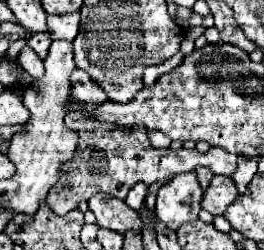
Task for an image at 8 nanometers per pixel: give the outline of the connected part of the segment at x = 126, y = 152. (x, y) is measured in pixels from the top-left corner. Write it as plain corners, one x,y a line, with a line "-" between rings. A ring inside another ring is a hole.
69,112
65,116
65,126
77,132
79,142
73,158
61,166
59,180
49,190
45,200
57,216
65,216
67,212
75,210
79,202
87,202
97,192
123,200
125,192
129,192
129,188
137,182
153,184
167,174
191,172
195,170
195,166
209,166
215,174
231,176
239,158
237,154
223,152
221,148
211,148
205,154
201,154
199,150
159,150
151,146
149,134
143,124
117,128
117,124
101,124
97,120
89,120
87,116
81,116
81,112

